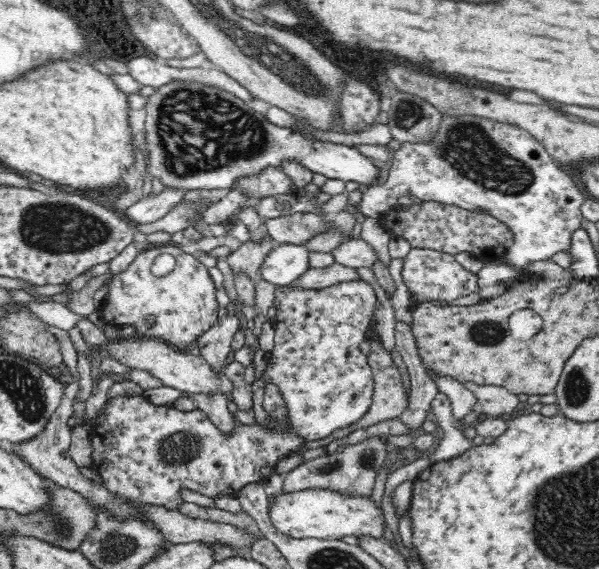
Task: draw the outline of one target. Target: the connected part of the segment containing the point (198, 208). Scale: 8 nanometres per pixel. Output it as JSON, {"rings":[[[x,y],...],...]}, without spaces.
{"rings":[[[199,197],[196,200],[187,200],[175,206],[167,215],[153,223],[139,223],[135,226],[137,231],[150,234],[155,231],[177,233],[193,226],[202,219],[204,211],[214,204],[210,198]]]}

